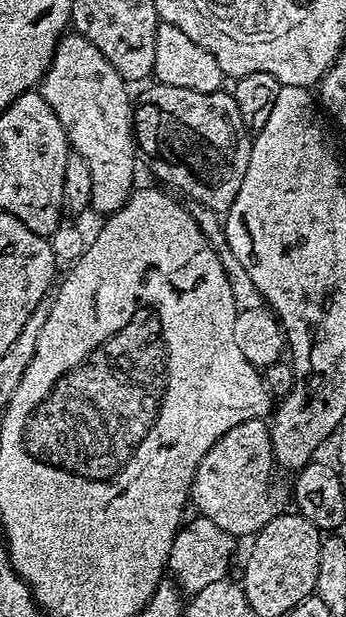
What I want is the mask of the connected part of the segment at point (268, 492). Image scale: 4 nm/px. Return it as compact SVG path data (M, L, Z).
M249 419L228 429L228 433L224 433L224 437L220 437L216 445L208 449L208 453L204 453L190 486L190 499L193 506L194 503L198 506L197 514L201 518L220 525L220 529L224 529L229 535L253 537L261 527L268 525L268 521L272 521L280 513L278 491L274 488L274 471L276 472L276 464L272 453L270 428L261 419Z

